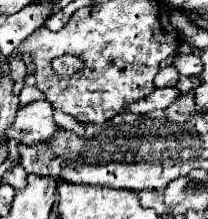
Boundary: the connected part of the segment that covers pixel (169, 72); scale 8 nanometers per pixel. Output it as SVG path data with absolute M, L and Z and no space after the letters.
M169 65L155 75L155 87L173 87L177 79L179 79L179 73Z

